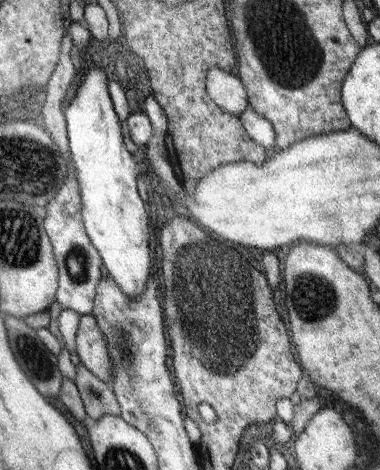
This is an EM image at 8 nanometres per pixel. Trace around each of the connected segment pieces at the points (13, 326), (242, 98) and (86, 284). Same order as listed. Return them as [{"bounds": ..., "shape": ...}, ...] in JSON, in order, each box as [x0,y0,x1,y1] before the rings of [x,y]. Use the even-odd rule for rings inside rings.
[{"bounds":[4,315,63,397],"shape":[[[4,315],[5,326],[10,326],[10,342],[14,342],[17,362],[22,362],[22,371],[34,378],[34,387],[42,390],[42,397],[58,397],[63,380],[58,368],[58,359],[44,345],[37,330],[26,325],[23,319]]]},{"bounds":[206,67,249,116],"shape":[[[210,67],[206,73],[206,90],[216,105],[228,114],[240,116],[249,106],[245,86],[234,71]]]},{"bounds":[46,139,103,315],"shape":[[[68,139],[68,154],[63,154],[63,158],[66,160],[66,164],[68,167],[68,177],[66,177],[66,183],[60,187],[60,190],[58,190],[58,194],[54,196],[54,198],[51,198],[46,203],[46,232],[48,232],[48,236],[50,236],[50,240],[52,240],[52,246],[54,246],[54,258],[56,258],[56,266],[58,266],[58,274],[59,274],[59,287],[58,292],[56,293],[56,302],[62,306],[64,309],[72,309],[74,312],[77,312],[80,315],[86,315],[91,314],[94,308],[94,299],[96,298],[96,285],[98,285],[98,281],[102,279],[102,264],[103,260],[100,256],[100,253],[94,248],[94,245],[91,243],[91,239],[88,238],[88,234],[86,232],[86,229],[84,228],[84,222],[82,218],[82,194],[80,194],[80,184],[77,179],[77,175],[75,174],[75,168],[74,164],[72,163],[72,155],[70,154],[69,149],[69,139]]]}]

